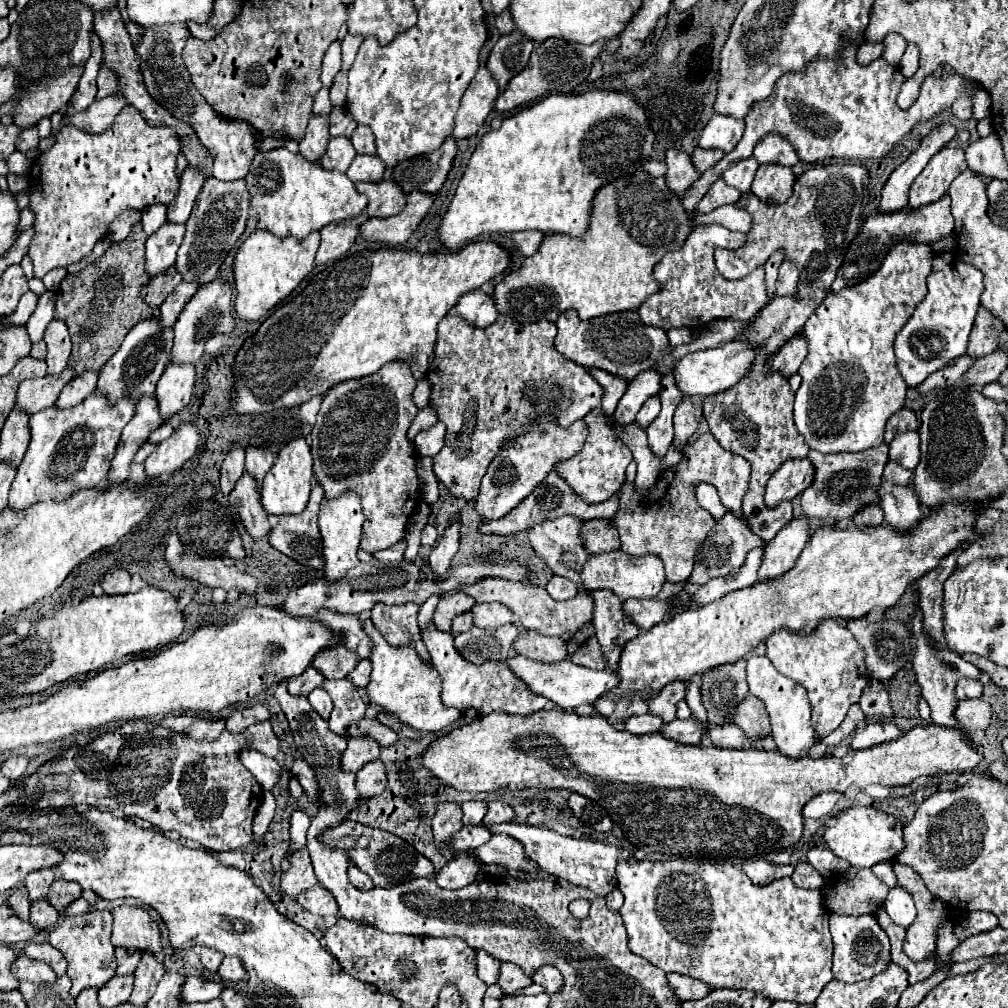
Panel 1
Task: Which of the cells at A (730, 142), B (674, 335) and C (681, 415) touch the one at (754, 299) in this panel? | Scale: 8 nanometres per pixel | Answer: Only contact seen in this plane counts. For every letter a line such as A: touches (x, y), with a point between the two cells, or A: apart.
A: apart
B: touches (683, 327)
C: apart

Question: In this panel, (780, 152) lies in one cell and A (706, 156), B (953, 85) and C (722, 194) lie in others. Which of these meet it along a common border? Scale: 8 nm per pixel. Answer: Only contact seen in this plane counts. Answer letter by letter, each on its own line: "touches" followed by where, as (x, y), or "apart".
A: apart
B: touches (780, 136)
C: apart

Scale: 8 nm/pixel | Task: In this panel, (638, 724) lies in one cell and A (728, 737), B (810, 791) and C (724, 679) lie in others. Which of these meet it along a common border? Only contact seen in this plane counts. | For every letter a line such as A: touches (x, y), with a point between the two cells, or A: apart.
A: apart
B: touches (641, 734)
C: apart

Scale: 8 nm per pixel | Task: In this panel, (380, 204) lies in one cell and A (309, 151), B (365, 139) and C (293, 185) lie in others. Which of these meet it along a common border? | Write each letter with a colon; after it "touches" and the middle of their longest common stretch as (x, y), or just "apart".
A: apart
B: apart
C: touches (363, 195)

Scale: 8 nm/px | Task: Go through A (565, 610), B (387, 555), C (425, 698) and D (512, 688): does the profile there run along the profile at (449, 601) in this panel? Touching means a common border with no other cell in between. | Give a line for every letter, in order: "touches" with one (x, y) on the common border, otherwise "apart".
A: touches (468, 595)
B: apart
C: apart
D: touches (433, 621)

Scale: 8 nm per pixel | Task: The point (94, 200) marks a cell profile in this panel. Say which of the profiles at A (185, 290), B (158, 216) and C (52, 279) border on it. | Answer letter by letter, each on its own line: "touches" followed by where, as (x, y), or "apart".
A: apart
B: touches (154, 204)
C: touches (52, 269)

